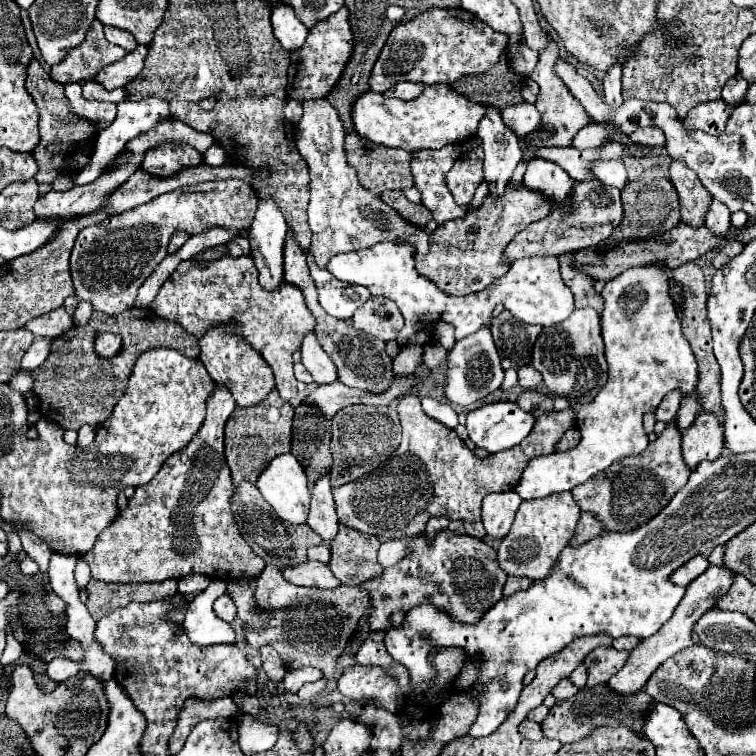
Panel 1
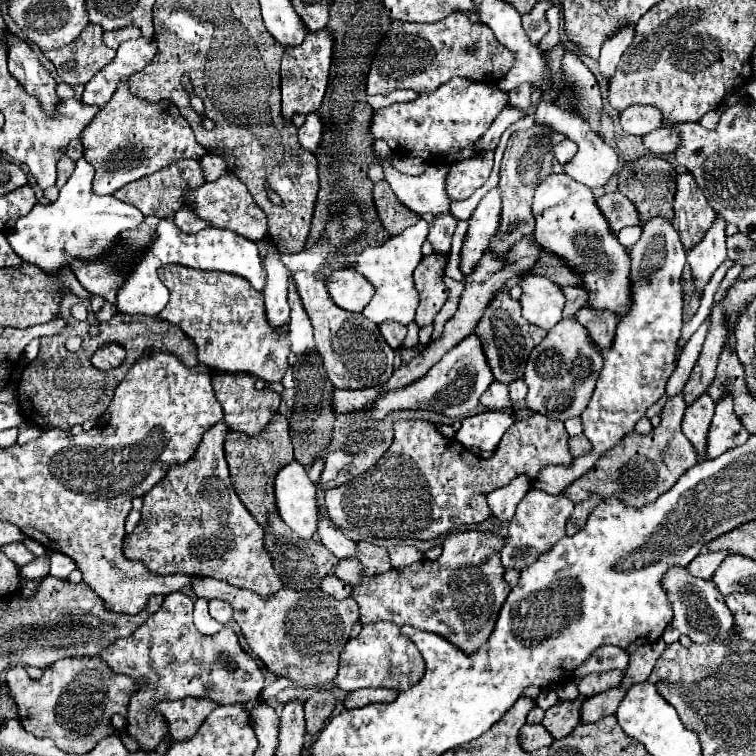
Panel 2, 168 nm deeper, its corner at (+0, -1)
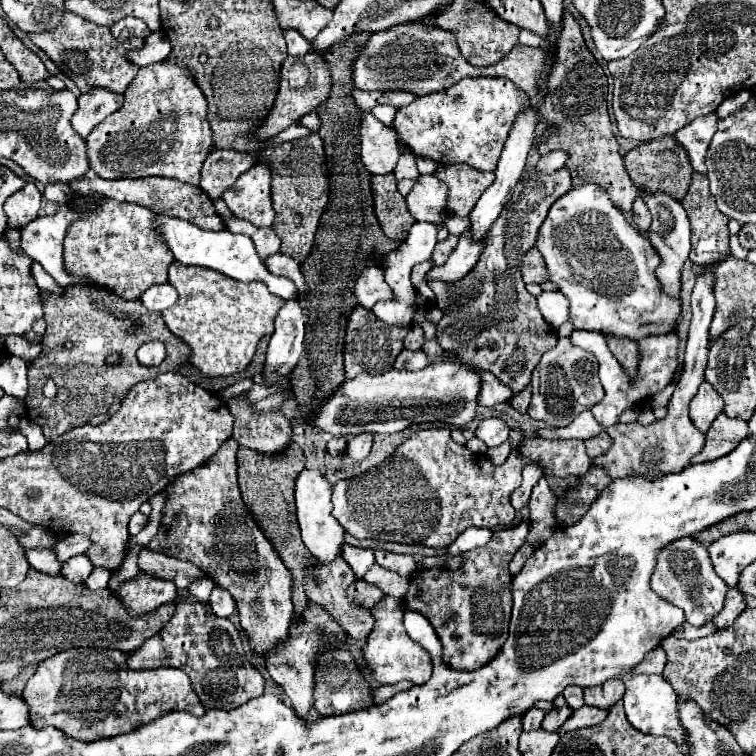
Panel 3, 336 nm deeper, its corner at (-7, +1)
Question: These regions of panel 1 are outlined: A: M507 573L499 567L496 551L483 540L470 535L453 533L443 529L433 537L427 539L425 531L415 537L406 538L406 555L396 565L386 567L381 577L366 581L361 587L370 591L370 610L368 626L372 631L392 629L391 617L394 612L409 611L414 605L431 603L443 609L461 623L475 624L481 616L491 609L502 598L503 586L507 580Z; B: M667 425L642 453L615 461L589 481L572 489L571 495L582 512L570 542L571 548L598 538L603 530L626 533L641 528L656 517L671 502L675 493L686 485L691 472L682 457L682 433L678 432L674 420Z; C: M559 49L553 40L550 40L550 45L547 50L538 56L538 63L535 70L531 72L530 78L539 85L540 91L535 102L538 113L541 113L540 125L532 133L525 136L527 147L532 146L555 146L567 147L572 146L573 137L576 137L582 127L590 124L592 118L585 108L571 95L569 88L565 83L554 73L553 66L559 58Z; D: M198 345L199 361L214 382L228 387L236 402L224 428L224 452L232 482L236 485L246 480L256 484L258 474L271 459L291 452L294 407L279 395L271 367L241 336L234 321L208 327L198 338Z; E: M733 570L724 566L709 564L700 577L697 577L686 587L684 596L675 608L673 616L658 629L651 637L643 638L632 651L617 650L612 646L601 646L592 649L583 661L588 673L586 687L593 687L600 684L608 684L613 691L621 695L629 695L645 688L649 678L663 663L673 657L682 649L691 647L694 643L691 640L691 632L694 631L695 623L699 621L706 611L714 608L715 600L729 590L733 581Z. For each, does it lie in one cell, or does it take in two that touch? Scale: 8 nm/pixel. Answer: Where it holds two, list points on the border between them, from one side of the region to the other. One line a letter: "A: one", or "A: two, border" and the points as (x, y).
A: one
B: two, border (582, 511), (590, 512), (604, 529)
C: one
D: two, border (274, 388), (255, 404), (236, 406)
E: two, border (630, 652), (625, 662), (608, 683)

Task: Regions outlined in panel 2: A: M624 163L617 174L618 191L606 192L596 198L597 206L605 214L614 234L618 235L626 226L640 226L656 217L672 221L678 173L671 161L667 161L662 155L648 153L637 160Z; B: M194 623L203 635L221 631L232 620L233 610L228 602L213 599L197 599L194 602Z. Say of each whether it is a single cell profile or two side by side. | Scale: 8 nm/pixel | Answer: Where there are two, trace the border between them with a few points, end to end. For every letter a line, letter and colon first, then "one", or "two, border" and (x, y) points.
A: two, border (618, 191), (634, 205), (638, 211), (640, 224)
B: two, border (208, 601), (208, 613), (223, 625)

